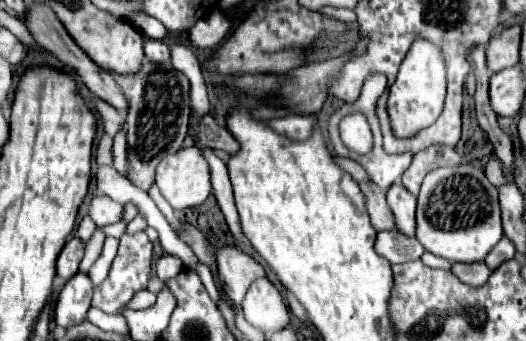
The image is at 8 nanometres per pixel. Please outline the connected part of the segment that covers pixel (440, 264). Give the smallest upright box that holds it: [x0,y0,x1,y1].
[421,252,451,270]

